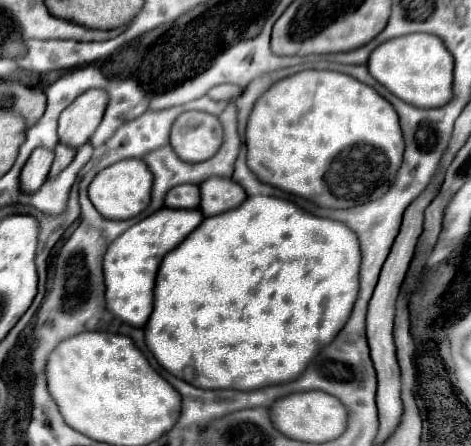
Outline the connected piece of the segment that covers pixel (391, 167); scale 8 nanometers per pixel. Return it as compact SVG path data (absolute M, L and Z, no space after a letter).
M302 70L278 80L254 104L246 128L246 150L248 166L260 182L302 196L322 208L352 208L390 190L402 164L404 136L396 110L372 86L342 72Z

